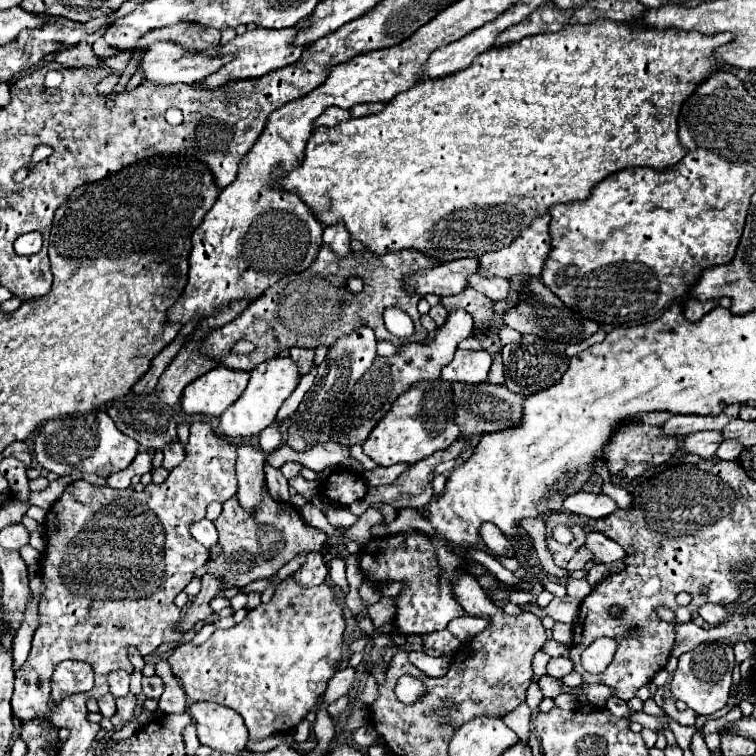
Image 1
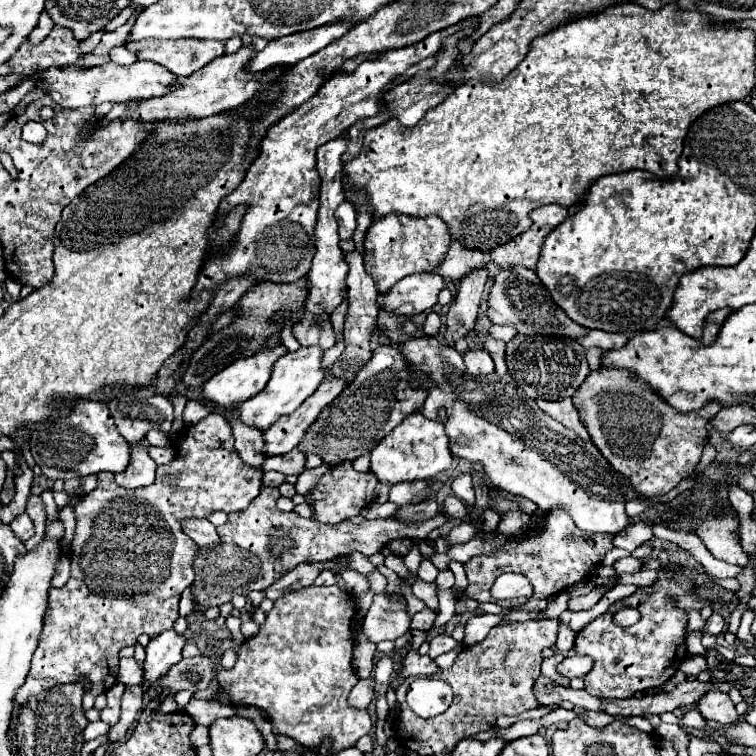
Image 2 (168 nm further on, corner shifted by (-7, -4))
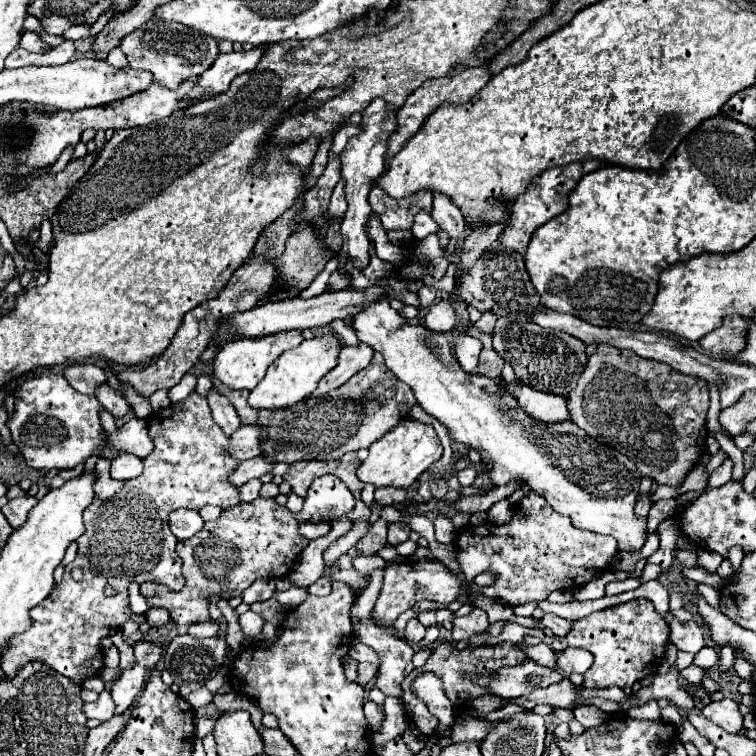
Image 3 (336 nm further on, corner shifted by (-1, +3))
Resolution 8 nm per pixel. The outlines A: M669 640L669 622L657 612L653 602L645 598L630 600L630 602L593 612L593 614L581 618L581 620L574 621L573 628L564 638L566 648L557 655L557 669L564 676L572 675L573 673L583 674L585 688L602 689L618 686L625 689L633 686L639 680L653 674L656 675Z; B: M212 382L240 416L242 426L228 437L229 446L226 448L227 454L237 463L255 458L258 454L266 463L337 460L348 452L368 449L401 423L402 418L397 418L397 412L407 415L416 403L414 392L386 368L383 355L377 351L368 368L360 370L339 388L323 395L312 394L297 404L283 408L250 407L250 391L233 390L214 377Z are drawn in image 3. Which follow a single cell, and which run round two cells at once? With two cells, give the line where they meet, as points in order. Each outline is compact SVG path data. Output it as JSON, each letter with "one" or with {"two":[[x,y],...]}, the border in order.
{"A":{"two":[[566,646],[583,647],[592,656],[592,663],[583,674]]},"B":{"two":[[242,425],[249,424],[255,426],[260,432],[259,453]]}}

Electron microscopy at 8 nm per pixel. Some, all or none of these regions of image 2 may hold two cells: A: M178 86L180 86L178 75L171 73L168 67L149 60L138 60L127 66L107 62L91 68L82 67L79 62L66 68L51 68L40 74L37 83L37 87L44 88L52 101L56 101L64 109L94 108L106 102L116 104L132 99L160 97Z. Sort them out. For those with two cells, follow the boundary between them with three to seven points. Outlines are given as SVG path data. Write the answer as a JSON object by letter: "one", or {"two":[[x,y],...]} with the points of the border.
{"A":"one"}

